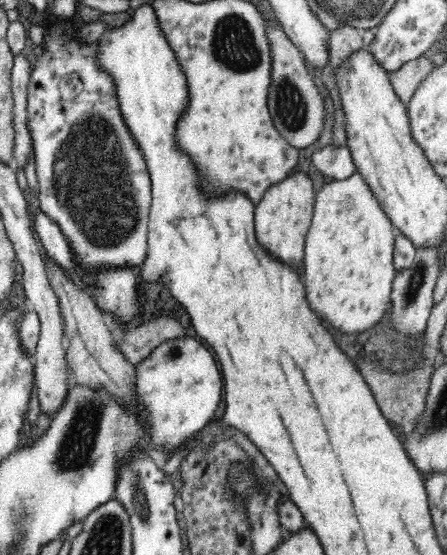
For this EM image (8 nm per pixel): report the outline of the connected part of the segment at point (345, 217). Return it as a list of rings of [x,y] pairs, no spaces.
[[[358,173],[348,179],[328,179],[316,194],[314,213],[305,239],[304,286],[310,308],[344,333],[360,333],[378,323],[390,305],[396,273],[393,264],[395,233],[378,198]]]

